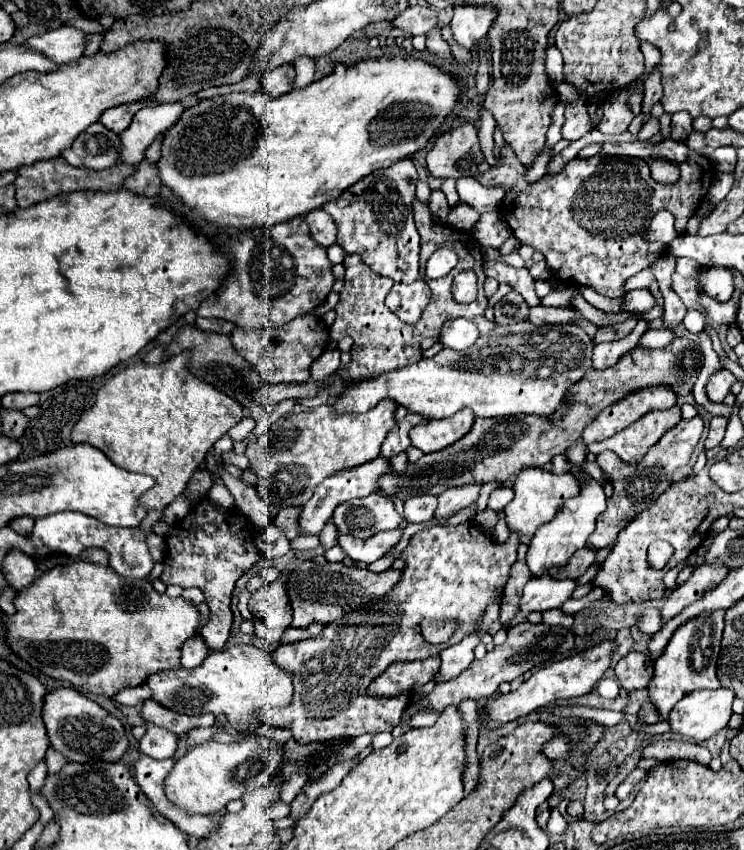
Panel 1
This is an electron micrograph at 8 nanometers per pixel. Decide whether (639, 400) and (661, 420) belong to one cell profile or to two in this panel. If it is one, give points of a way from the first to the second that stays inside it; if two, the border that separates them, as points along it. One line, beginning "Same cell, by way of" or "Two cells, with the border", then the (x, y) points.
Two cells, with the border (587, 445), (609, 439), (612, 435), (623, 431), (638, 419), (643, 418), (650, 411), (668, 410), (670, 407), (677, 405)

